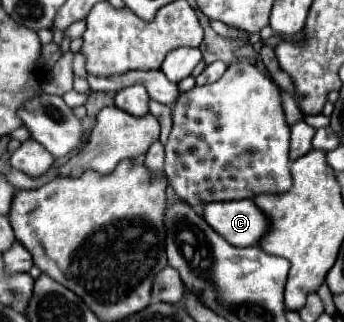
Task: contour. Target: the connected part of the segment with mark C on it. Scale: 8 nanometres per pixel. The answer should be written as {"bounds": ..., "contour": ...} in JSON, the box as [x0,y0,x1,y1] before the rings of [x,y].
{"bounds":[203,200,269,246],"contour":[[[251,200],[205,204],[203,218],[217,234],[221,234],[233,246],[257,244],[259,236],[263,236],[263,230],[267,230],[269,224],[269,220]]]}

